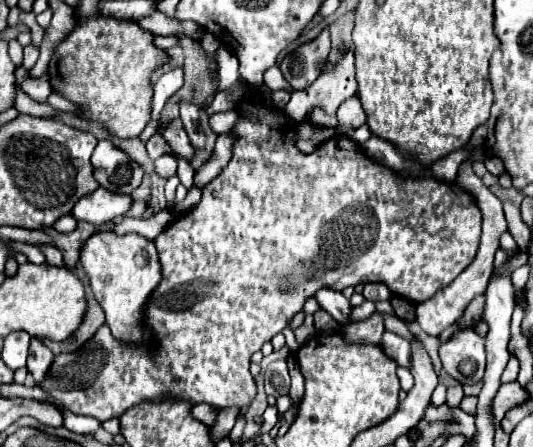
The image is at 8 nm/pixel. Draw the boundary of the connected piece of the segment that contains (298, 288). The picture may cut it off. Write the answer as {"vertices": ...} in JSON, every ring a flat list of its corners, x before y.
{"vertices":[[250,85,244,91,246,91,244,97,236,105,238,121,232,127,232,133,236,135,236,143,234,143,234,149,232,149,230,163,226,165,226,169,222,169,222,173,218,177,214,177,202,189,200,203,192,211,184,213,176,223,168,225,154,239,154,243,158,247,160,263,162,263,162,283,156,287,156,291,150,297,150,303,146,307,146,323,156,333,158,343,152,345,152,347,150,345,120,343,112,337,108,325,104,325,104,327,98,329,98,333,82,349,78,349,74,353,68,353,68,355,56,355,54,363,52,363,52,369,48,371,48,375,40,383,40,387,46,393,50,393,56,401,60,401,66,409,70,409,72,413,96,417,98,421,106,421,106,419,112,419,112,417,120,417,126,409,130,409,132,405,138,405,142,401,160,401,164,393,188,399,188,401,192,401,192,405,212,403,218,409,250,405,256,397,256,383,254,383,254,377,250,375,250,369,248,369,252,353,260,351,264,343,268,343,276,333,280,333,292,321,292,317,302,311,306,299,314,297,314,293,322,285,330,285,330,289,342,291,350,285,356,287,358,283,384,283,384,285,388,285,390,293,406,297,414,303,422,303,422,301,430,299,438,289,450,285,450,281,454,281,454,277,458,277,474,261,476,251,478,251,478,243,480,243,482,213,476,207,474,197,470,193,466,193,464,189,460,189,460,185,448,183,448,181,438,181,438,179,400,179,386,165,368,159,362,153,360,145,354,143,352,139,348,139,346,135,328,139,325,145,323,144,311,154,302,153,296,147,298,123,294,123,280,109,276,113,276,107,270,107,270,103,264,99,264,93,258,87]]}

